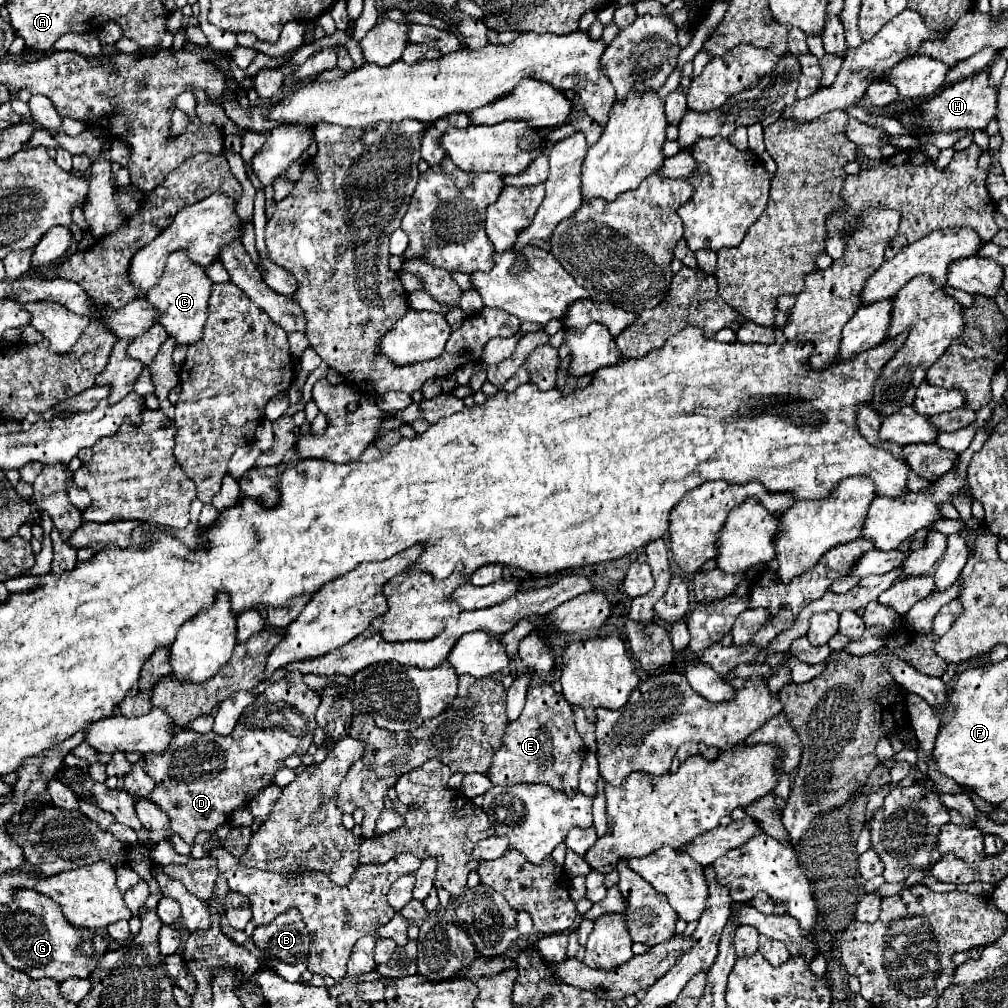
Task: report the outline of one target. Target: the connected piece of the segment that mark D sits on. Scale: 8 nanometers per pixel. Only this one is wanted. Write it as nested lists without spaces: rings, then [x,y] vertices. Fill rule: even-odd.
[[[290,672],[288,678],[278,680],[276,684],[268,686],[268,692],[260,694],[254,704],[250,704],[232,734],[216,736],[212,732],[198,734],[194,730],[180,730],[174,740],[170,742],[166,754],[146,754],[144,756],[144,770],[148,776],[156,780],[156,788],[152,792],[152,802],[158,804],[172,820],[170,828],[178,834],[184,842],[194,844],[194,838],[200,830],[216,830],[220,824],[230,820],[230,814],[246,806],[260,788],[272,784],[276,770],[284,766],[284,760],[292,754],[304,756],[312,744],[312,736],[316,732],[316,710],[320,706],[320,694],[302,680],[300,672]]]

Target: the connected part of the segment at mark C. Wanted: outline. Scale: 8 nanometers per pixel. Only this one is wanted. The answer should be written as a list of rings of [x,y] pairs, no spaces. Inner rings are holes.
[[[178,250],[174,254],[170,254],[158,286],[154,286],[154,290],[148,290],[146,300],[158,308],[158,312],[160,312],[158,322],[162,326],[166,326],[168,334],[172,338],[176,338],[178,344],[188,346],[188,344],[198,342],[198,338],[202,336],[202,328],[204,328],[204,322],[208,316],[210,288],[212,288],[212,280],[206,276],[206,270],[202,266],[190,262],[190,258],[186,258],[184,250]]]

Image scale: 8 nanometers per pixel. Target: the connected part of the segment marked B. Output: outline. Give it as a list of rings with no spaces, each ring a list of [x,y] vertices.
[[[290,908],[282,912],[278,918],[274,918],[274,922],[266,926],[258,926],[252,938],[254,938],[254,944],[264,952],[264,956],[268,958],[268,962],[274,966],[274,970],[280,976],[284,976],[290,982],[298,982],[302,978],[302,972],[306,970],[306,964],[308,964],[310,936],[308,936],[306,924],[302,922],[302,916],[298,914],[298,910]]]

